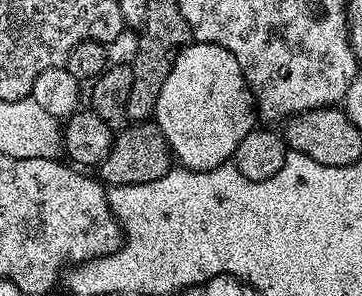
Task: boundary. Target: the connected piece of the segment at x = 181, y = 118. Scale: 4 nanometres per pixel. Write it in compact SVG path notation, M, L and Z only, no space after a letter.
M194 41L177 57L171 76L167 76L163 84L163 92L159 92L155 123L166 138L172 157L184 169L210 170L224 166L232 159L235 148L239 148L239 140L255 128L253 114L255 118L255 99L243 76L243 68L239 68L239 60L219 44Z

